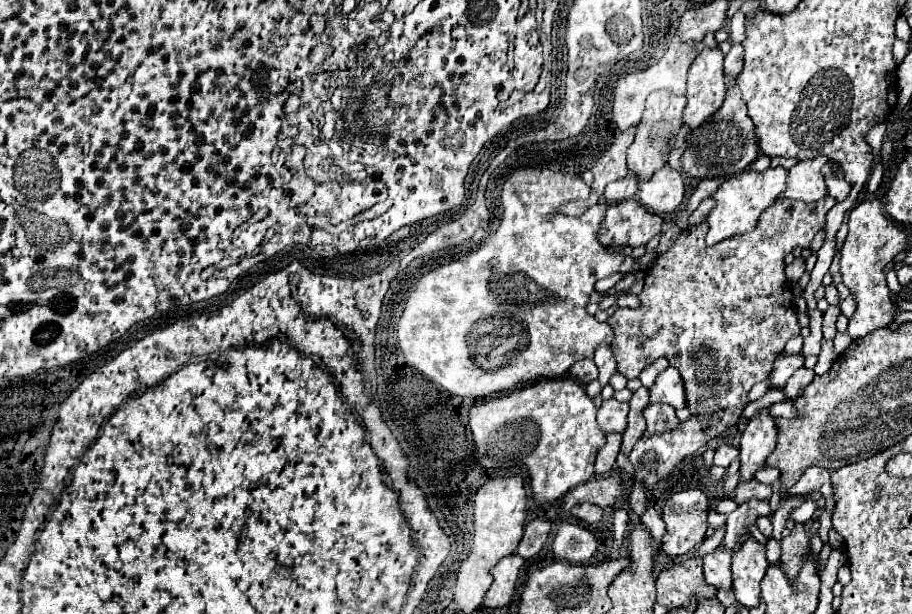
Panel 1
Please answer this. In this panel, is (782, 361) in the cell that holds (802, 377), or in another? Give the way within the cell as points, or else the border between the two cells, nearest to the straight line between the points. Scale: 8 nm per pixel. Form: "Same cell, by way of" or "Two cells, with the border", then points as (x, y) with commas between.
Two cells, with the border (784, 389), (787, 380), (789, 380), (789, 378), (797, 370), (799, 370), (799, 368), (802, 368), (804, 365)

